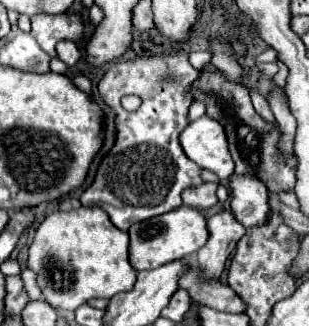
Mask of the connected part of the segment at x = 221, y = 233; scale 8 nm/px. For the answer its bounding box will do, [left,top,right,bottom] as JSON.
[197,210,245,278]

